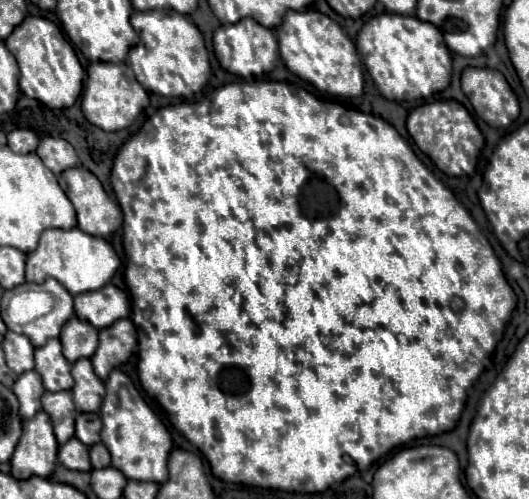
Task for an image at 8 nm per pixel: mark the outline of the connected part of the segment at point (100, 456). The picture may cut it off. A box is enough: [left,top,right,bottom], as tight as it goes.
[89,442,111,468]

